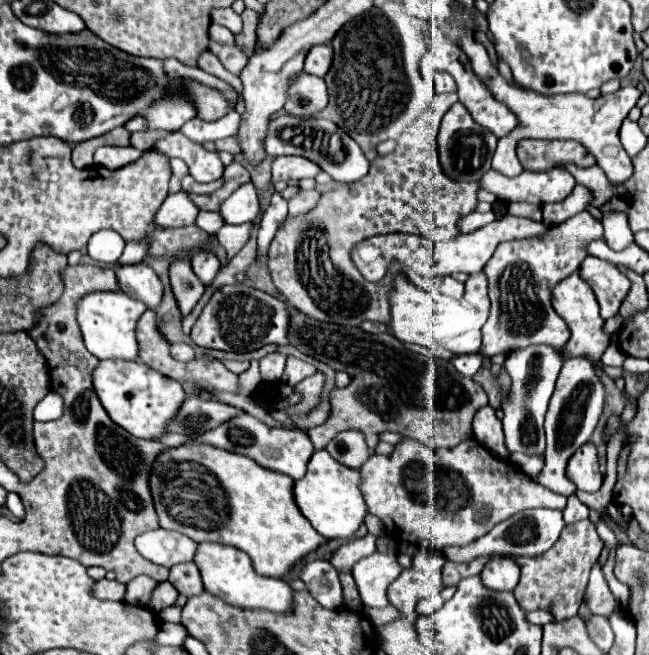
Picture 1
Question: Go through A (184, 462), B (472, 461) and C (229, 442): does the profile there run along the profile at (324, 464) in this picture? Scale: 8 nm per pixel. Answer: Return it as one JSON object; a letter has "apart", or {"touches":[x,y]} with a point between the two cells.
{"A":{"touches":[305,516]},"B":{"touches":[362,491]},"C":{"touches":[306,467]}}

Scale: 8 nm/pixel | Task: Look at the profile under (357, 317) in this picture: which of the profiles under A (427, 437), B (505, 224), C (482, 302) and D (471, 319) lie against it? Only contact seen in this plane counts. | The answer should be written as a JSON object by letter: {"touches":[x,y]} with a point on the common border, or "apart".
{"A":{"touches":[321,321]},"B":{"touches":[455,253]},"C":{"touches":[463,290]},"D":{"touches":[427,291]}}

